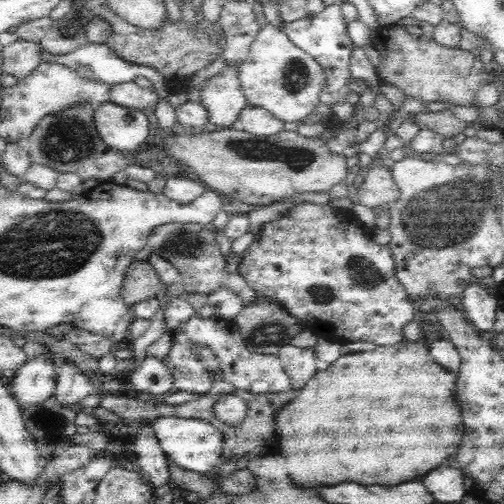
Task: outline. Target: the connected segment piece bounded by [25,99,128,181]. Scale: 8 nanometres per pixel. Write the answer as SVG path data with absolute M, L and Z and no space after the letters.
M80 99L71 102L61 111L45 114L31 130L25 145L28 147L32 163L45 164L59 173L75 172L82 180L98 180L110 178L118 170L125 170L128 160L122 158L124 153L110 148L100 138L100 133L94 123L97 106L94 103Z

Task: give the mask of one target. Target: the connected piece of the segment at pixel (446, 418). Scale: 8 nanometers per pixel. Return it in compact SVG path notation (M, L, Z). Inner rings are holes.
M384 346L342 355L328 370L317 371L307 380L306 388L298 390L299 396L278 414L274 425L279 452L270 456L282 456L280 462L284 462L286 476L304 486L336 482L390 486L408 482L444 464L448 456L454 456L460 448L464 428L460 406L454 398L456 378L457 373L432 360L430 349L410 354L410 358L384 358ZM372 462L380 462L380 468L368 468Z

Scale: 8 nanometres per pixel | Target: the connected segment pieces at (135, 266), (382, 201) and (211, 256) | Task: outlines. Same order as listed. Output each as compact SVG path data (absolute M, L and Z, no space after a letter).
M135 261L126 270L126 277L121 287L122 301L131 308L148 298L157 298L161 286L158 274L148 261Z
M383 164L370 166L367 176L357 190L358 202L370 208L385 208L400 196L400 187L392 175L391 169Z
M200 224L160 225L151 232L147 248L159 254L168 263L172 262L179 271L179 276L188 295L200 294L210 296L218 290L228 289L240 297L243 308L254 305L259 297L238 273L233 274L226 270L227 262L218 251L214 234L207 231Z

